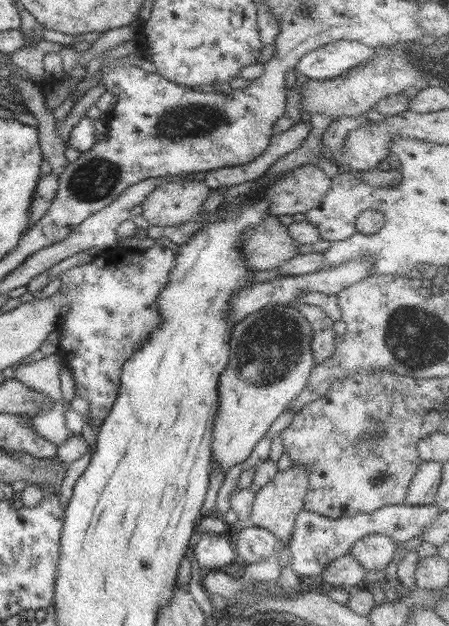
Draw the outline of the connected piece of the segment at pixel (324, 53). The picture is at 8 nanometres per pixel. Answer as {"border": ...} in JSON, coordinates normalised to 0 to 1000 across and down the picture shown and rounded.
{"border":[[[762,64],[682,85],[659,102],[655,113],[673,117],[688,128],[742,128],[831,88],[837,88],[835,78],[802,67]]]}

